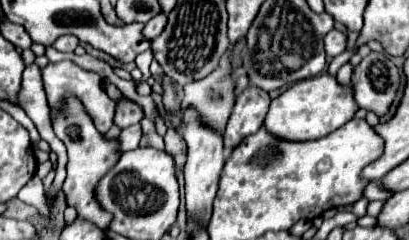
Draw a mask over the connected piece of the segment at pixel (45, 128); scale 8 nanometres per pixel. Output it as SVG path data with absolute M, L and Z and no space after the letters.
M28 65L24 69L24 75L22 75L22 87L20 87L20 95L18 95L18 103L22 105L22 109L26 111L26 115L34 121L34 125L38 127L38 133L44 141L50 143L52 151L58 155L58 163L56 163L56 177L50 185L50 191L52 195L58 193L58 189L62 187L64 183L64 177L66 177L66 171L64 171L64 165L66 165L66 147L62 143L56 141L56 135L52 131L52 125L48 121L48 103L46 103L46 93L44 93L44 87L42 87L42 77L40 77L40 69L38 65Z

